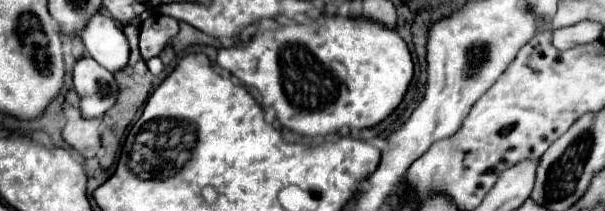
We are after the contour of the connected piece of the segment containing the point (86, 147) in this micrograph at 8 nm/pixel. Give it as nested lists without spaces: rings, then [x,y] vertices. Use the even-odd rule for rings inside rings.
[[[73,91],[65,95],[65,101],[61,105],[61,111],[65,115],[65,127],[63,127],[63,139],[77,149],[85,159],[95,157],[101,149],[101,137],[99,127],[101,121],[85,121],[79,113],[79,107],[73,101]]]

